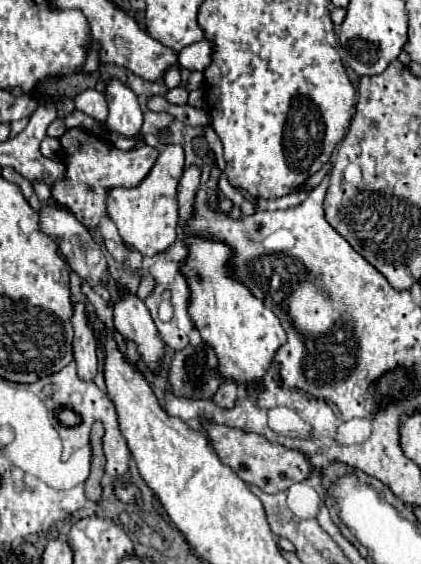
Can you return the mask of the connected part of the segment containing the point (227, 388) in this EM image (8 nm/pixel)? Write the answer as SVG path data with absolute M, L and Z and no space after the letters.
M223 380L221 388L213 396L215 404L221 406L221 408L231 408L235 398L237 398L237 384L233 380Z

